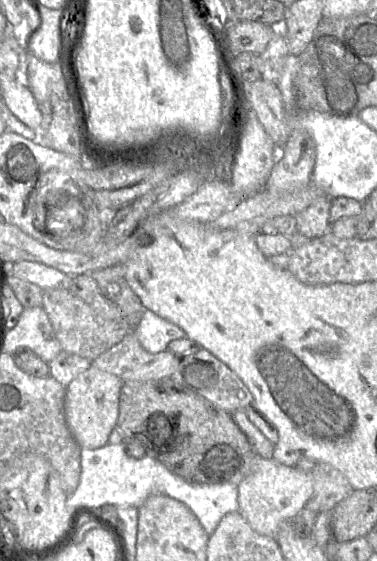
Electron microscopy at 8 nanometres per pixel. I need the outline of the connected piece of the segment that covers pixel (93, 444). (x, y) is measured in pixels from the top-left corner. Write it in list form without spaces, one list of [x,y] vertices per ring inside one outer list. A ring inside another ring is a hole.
[[[91,365],[66,386],[65,420],[81,448],[98,449],[109,444],[109,436],[117,424],[122,384],[117,376]]]

